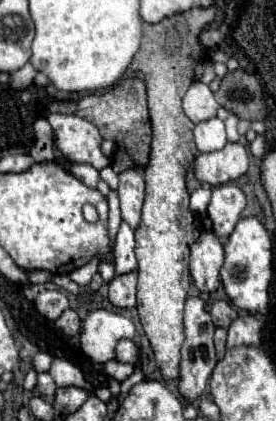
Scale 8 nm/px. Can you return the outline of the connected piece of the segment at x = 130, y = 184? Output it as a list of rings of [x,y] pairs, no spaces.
[[[138,169],[122,171],[120,173],[120,187],[118,187],[120,211],[122,211],[122,219],[132,229],[136,229],[140,225],[144,195],[146,195],[146,185],[144,185],[142,171],[138,171]]]

